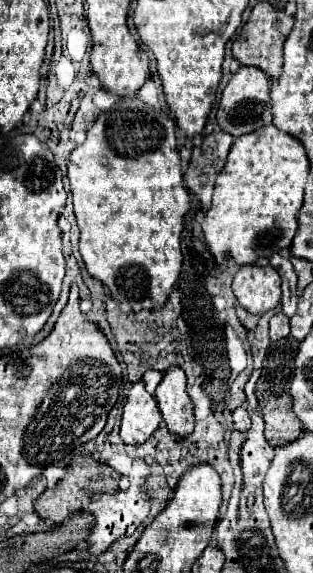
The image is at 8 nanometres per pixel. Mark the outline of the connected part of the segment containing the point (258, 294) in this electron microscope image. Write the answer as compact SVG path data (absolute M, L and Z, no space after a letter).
M242 266L234 274L232 290L252 314L264 314L280 302L280 274L272 266Z

